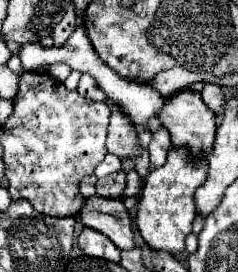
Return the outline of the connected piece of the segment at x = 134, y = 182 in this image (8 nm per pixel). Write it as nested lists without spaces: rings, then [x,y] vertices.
[[[130,170],[128,172],[128,180],[126,180],[126,192],[124,192],[124,196],[132,196],[132,194],[140,194],[140,190],[142,190],[142,180],[138,178],[140,174],[136,172],[136,170]]]

